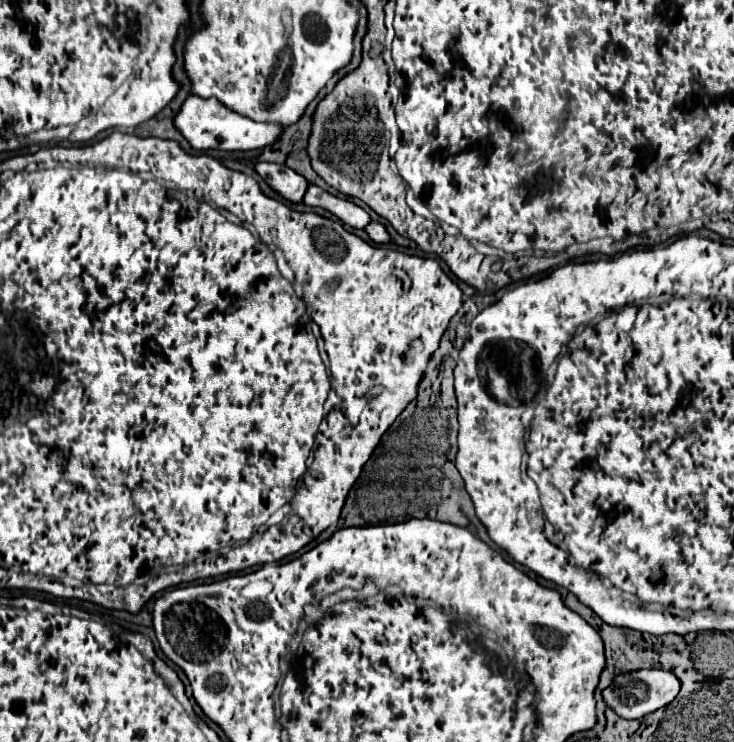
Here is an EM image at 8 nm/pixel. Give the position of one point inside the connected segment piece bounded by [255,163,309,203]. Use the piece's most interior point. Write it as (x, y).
(285, 181)

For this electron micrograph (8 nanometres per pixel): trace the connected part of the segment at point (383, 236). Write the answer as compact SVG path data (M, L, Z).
M371 221L371 223L365 227L365 231L367 231L367 235L371 237L371 241L375 241L375 243L387 243L387 241L389 241L389 233L385 231L383 223L379 223L379 221Z

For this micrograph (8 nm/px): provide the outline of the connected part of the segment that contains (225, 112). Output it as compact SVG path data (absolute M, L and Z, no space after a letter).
M191 95L181 111L175 117L175 127L183 133L183 137L191 143L193 149L223 149L223 151L249 151L249 149L263 149L277 135L281 135L281 127L273 123L257 123L249 117L241 117L235 111L223 107L217 99L203 99Z

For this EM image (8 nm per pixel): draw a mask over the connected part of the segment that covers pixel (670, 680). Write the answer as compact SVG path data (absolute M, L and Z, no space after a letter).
M639 669L629 673L619 673L613 683L601 691L603 701L623 719L641 719L665 705L669 705L679 693L679 679L663 669Z

